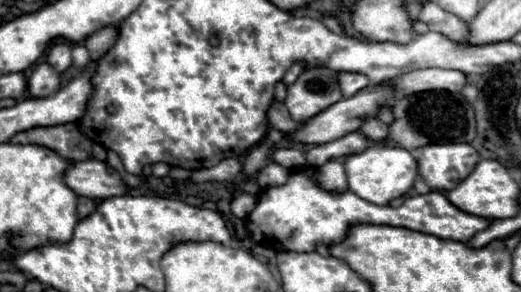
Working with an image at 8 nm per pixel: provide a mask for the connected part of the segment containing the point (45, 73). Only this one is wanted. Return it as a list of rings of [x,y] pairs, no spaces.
[[[40,63],[28,79],[28,93],[32,97],[48,97],[60,87],[60,75],[48,65]]]

